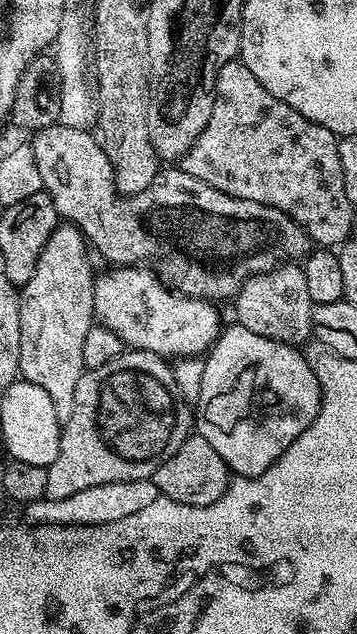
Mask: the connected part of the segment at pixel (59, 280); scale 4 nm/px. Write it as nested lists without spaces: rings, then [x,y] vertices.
[[[70,224],[56,226],[45,248],[41,248],[41,256],[37,260],[37,268],[33,268],[33,276],[29,276],[19,295],[21,324],[19,373],[22,381],[37,384],[37,388],[45,388],[45,392],[49,392],[49,400],[53,400],[53,408],[57,408],[60,423],[67,422],[73,412],[73,392],[77,388],[77,380],[85,369],[81,360],[83,341],[95,318],[93,288],[96,275],[91,274],[91,258],[87,255],[87,250],[89,251],[89,243],[77,226]]]

